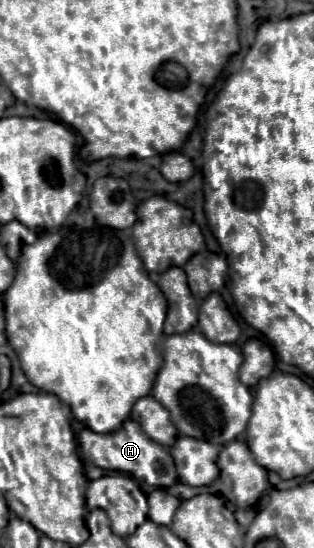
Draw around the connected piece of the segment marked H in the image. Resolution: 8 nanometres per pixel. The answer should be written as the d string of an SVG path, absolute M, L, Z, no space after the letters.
M126 420L120 430L110 432L110 434L98 434L98 432L92 432L90 428L84 428L78 436L78 442L80 442L82 458L96 464L98 468L126 472L126 474L134 476L136 480L142 480L142 482L146 482L150 486L158 486L158 488L168 488L178 480L174 460L172 460L168 448L150 440L142 432L142 428L138 428L138 424L134 420Z

